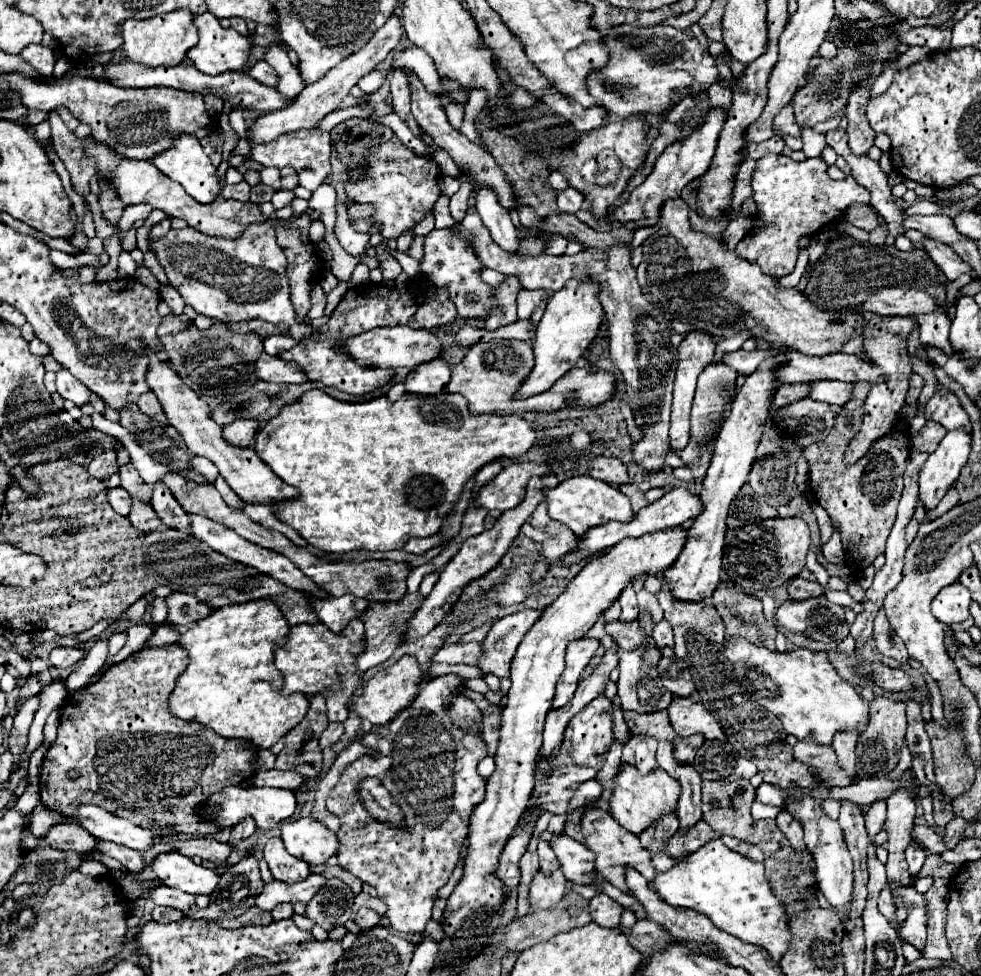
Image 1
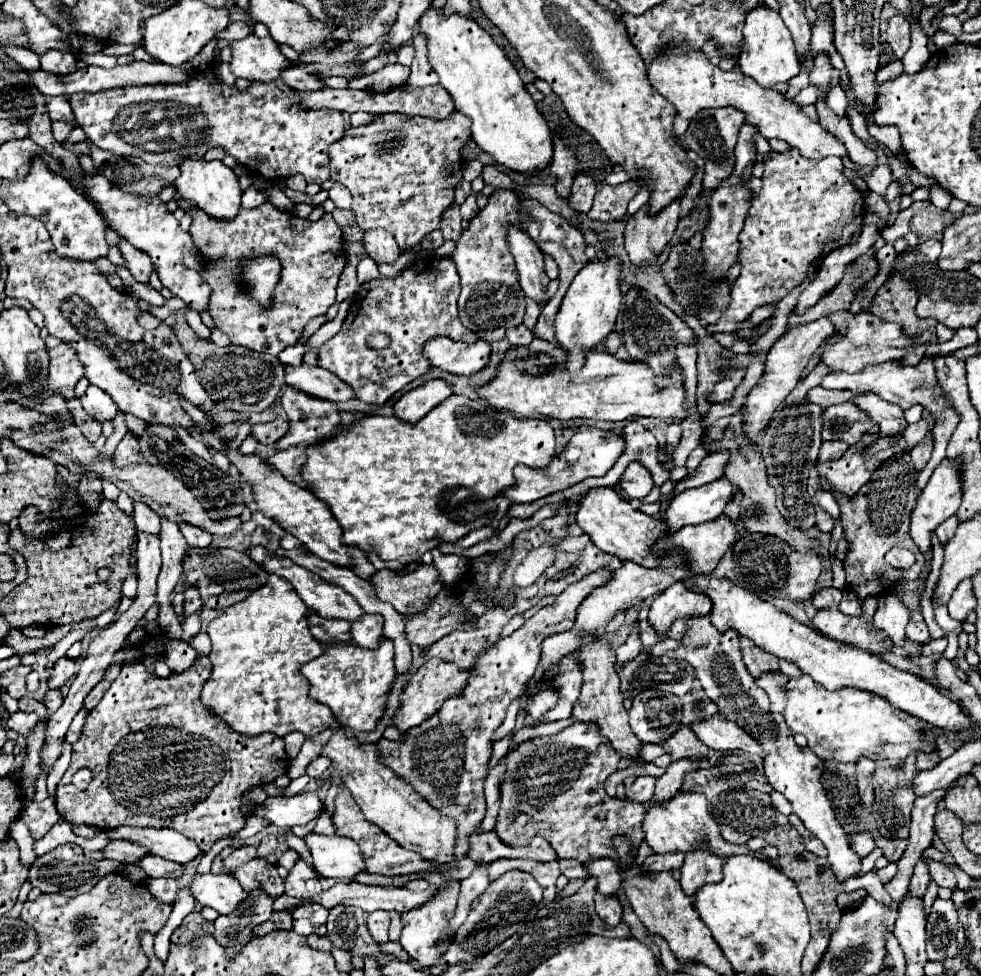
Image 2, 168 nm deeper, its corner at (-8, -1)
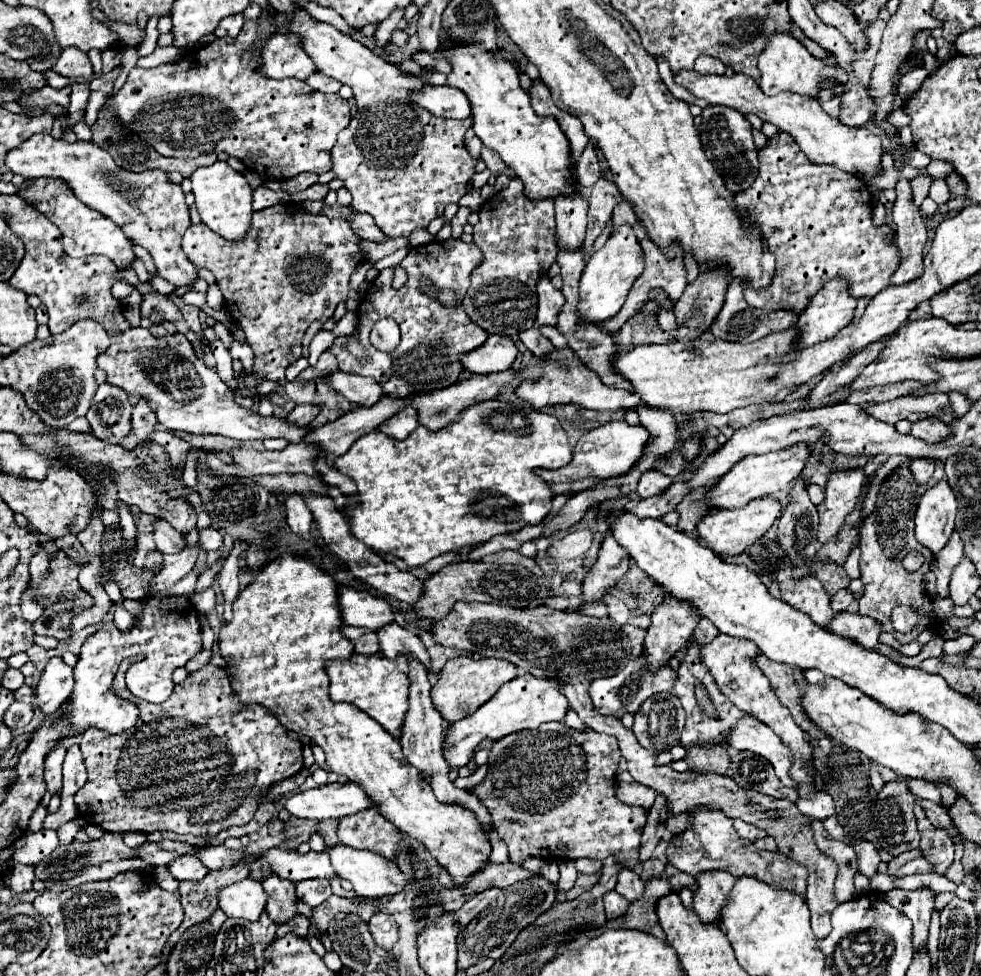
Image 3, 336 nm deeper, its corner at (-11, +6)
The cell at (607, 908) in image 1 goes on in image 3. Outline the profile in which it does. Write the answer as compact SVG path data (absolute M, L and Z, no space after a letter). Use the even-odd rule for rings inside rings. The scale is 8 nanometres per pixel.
M606 892L604 894L604 906L606 906L606 918L612 920L612 918L618 918L618 916L622 916L626 912L628 900L622 898L616 892Z

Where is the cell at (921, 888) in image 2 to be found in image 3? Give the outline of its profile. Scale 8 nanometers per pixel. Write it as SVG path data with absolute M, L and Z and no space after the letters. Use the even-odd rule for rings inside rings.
M916 888L916 890L890 890L884 894L884 900L904 912L914 924L914 948L926 946L928 940L928 926L930 914L934 910L934 892L930 888Z

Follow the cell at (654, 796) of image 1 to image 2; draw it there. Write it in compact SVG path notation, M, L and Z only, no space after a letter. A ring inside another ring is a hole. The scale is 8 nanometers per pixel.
M677 793L677 797L673 797L669 803L663 803L663 805L649 803L647 817L643 821L643 831L645 831L645 841L649 843L653 853L659 853L659 855L677 853L677 851L689 853L693 849L701 849L703 843L707 843L707 851L721 857L721 859L729 859L733 855L747 855L749 853L753 857L761 857L761 859L769 861L771 865L777 865L769 857L763 857L755 851L751 851L747 845L727 843L719 833L719 825L711 815L711 809L707 805L705 795L701 795L701 793Z

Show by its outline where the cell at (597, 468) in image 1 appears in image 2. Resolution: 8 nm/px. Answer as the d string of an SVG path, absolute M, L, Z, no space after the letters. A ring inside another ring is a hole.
M631 463L621 477L619 489L623 489L631 499L643 499L653 489L651 473L641 463Z

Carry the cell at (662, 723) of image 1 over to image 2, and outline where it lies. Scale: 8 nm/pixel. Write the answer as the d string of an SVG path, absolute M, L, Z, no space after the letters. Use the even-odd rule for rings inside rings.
M681 727L671 739L667 739L667 743L663 743L663 749L667 755L671 755L671 761L709 757L707 745L703 745L689 727Z

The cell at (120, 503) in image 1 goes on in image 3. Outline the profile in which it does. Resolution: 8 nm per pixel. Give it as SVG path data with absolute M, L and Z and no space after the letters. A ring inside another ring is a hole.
M156 518L152 522L152 528L154 528L154 542L156 542L156 548L162 552L162 554L176 554L184 548L184 542L182 542L182 534L178 534L166 520L162 518Z

